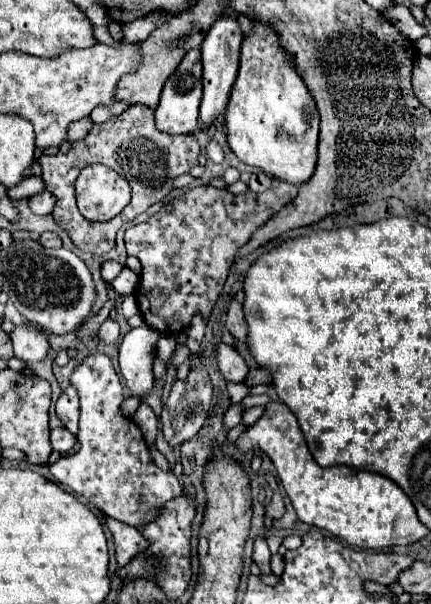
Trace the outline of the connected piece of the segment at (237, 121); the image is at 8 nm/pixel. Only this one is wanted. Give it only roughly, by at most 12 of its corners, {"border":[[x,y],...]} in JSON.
{"border":[[251,22],[225,116],[241,162],[313,176],[319,112],[277,34]]}

